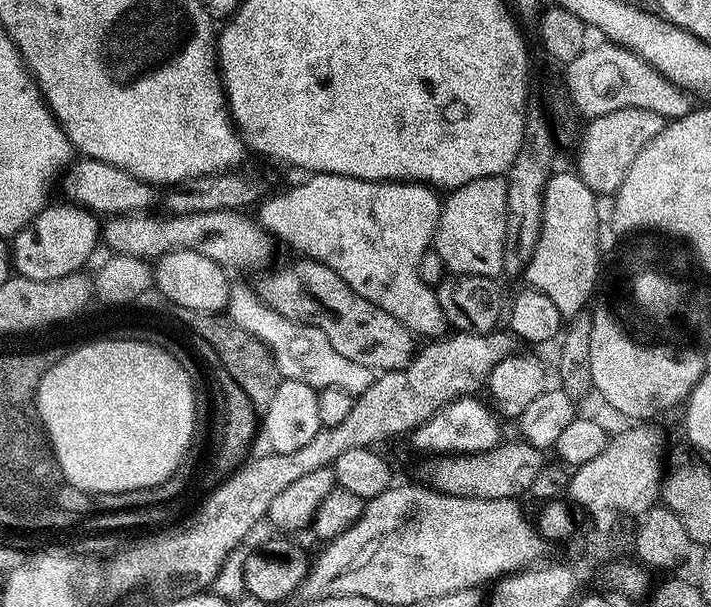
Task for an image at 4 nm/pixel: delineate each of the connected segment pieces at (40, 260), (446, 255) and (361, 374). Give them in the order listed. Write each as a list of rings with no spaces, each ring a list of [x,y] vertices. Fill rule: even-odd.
[[[45,207],[21,232],[11,237],[10,264],[15,275],[31,280],[53,280],[85,267],[84,263],[96,248],[96,240],[101,237],[101,221],[85,209],[64,208]]]
[[[504,176],[474,178],[474,182],[466,182],[461,188],[451,189],[447,196],[440,210],[440,221],[434,237],[434,250],[442,258],[445,269],[457,276],[499,277],[504,271],[504,246],[510,240],[507,179]]]
[[[251,287],[240,288],[237,292],[235,289],[234,294],[229,295],[226,312],[233,324],[269,348],[283,379],[306,382],[317,390],[333,384],[353,394],[364,392],[373,382],[371,368],[358,366],[350,362],[350,358],[342,358],[342,354],[330,346],[330,338],[326,338],[322,330],[282,318],[268,304],[263,304]]]

